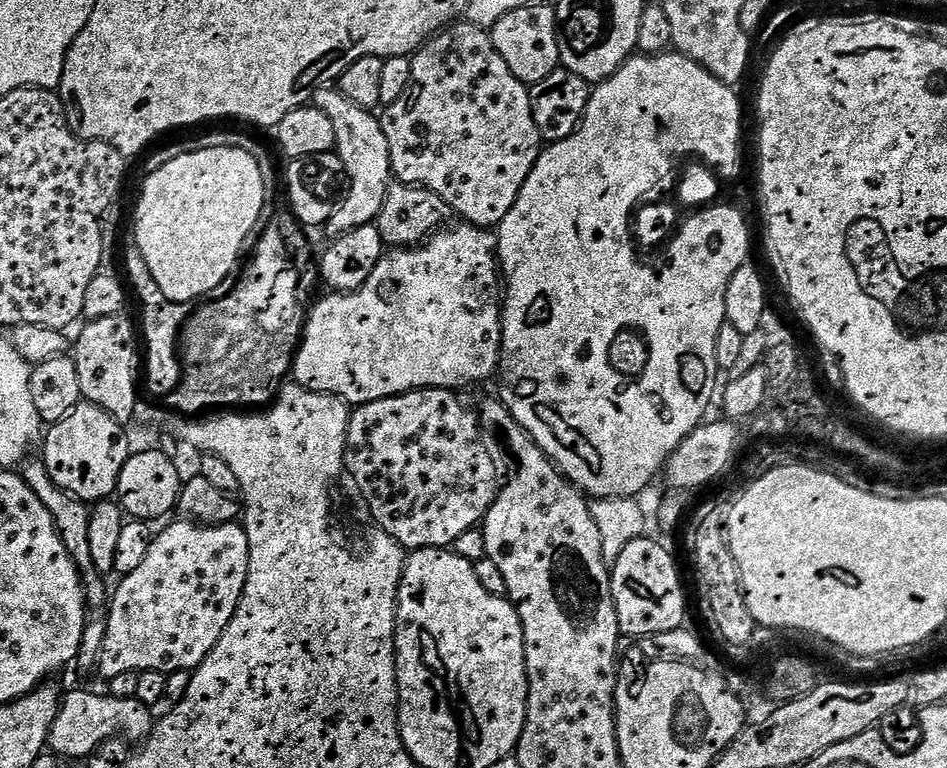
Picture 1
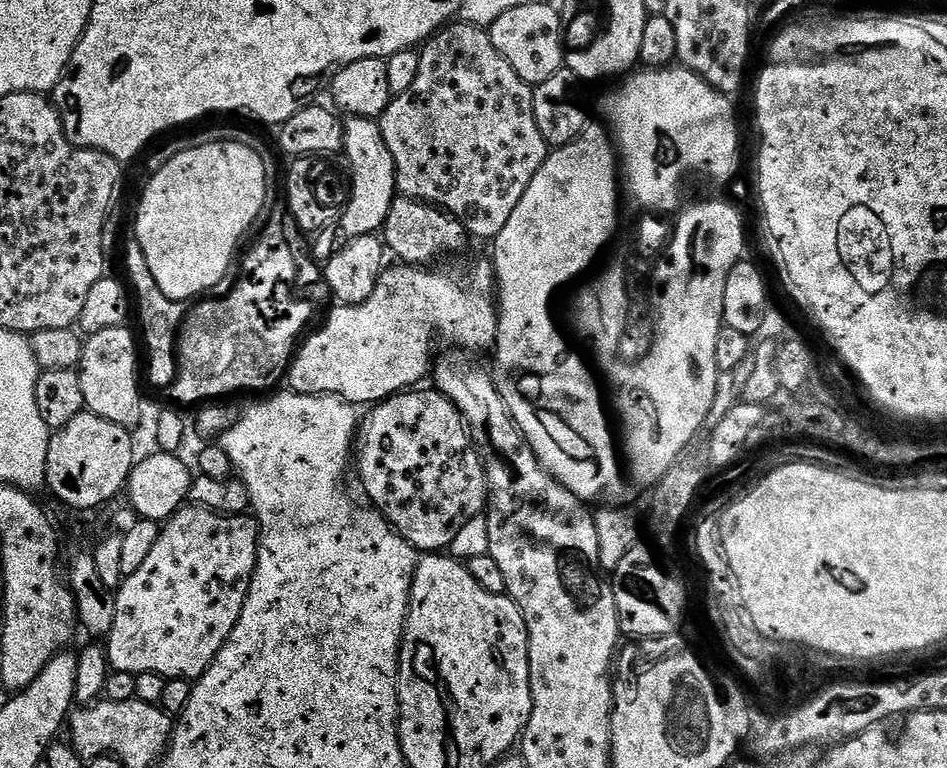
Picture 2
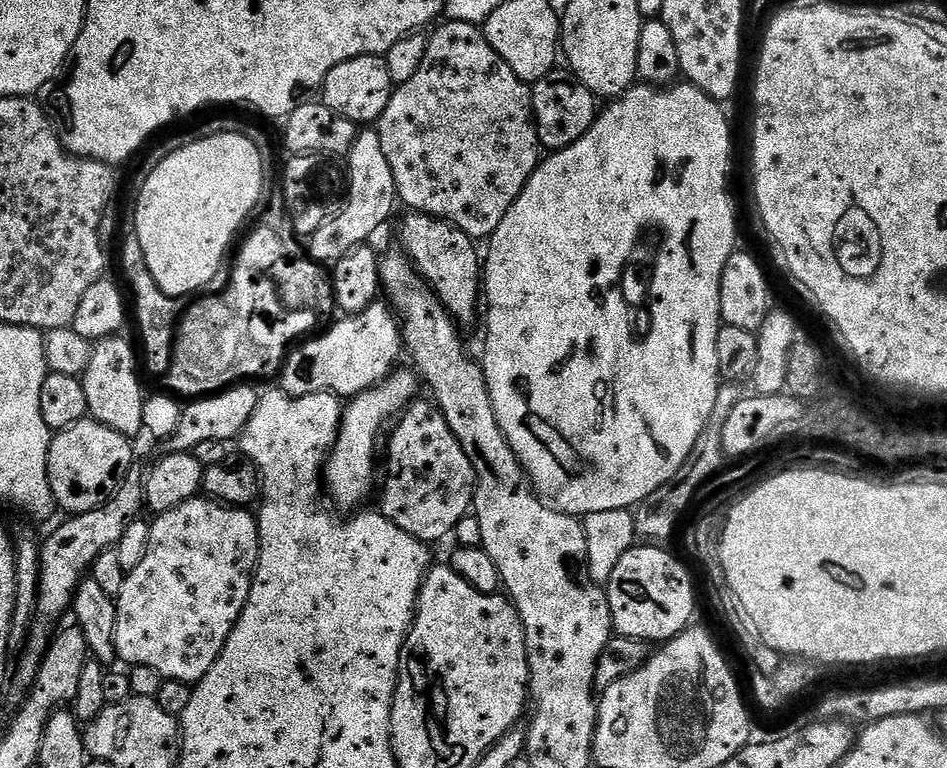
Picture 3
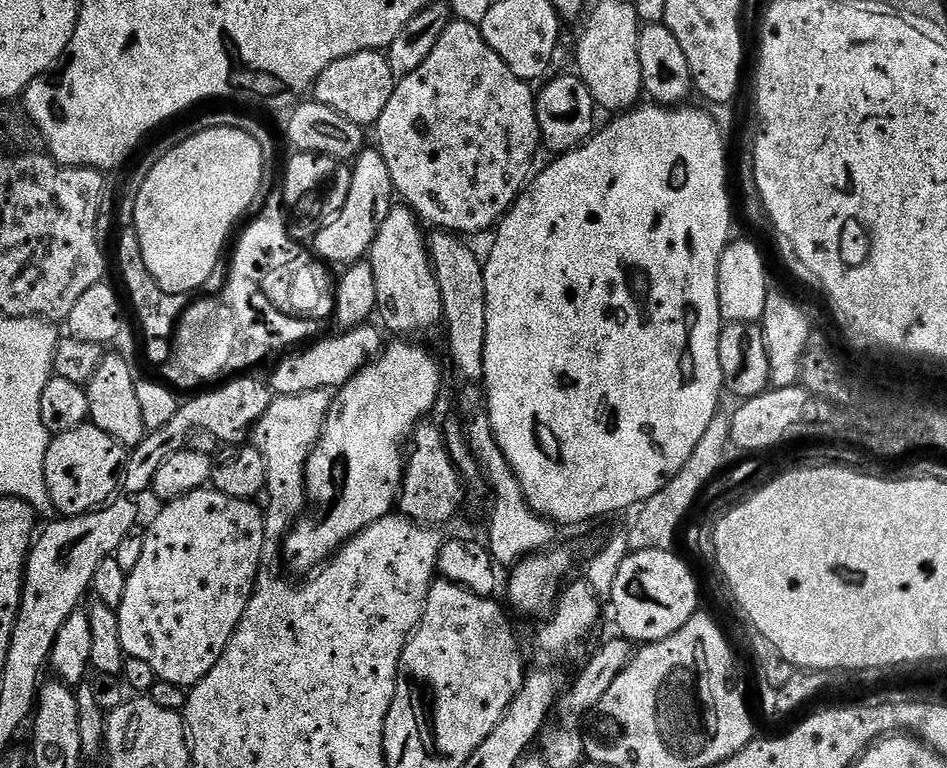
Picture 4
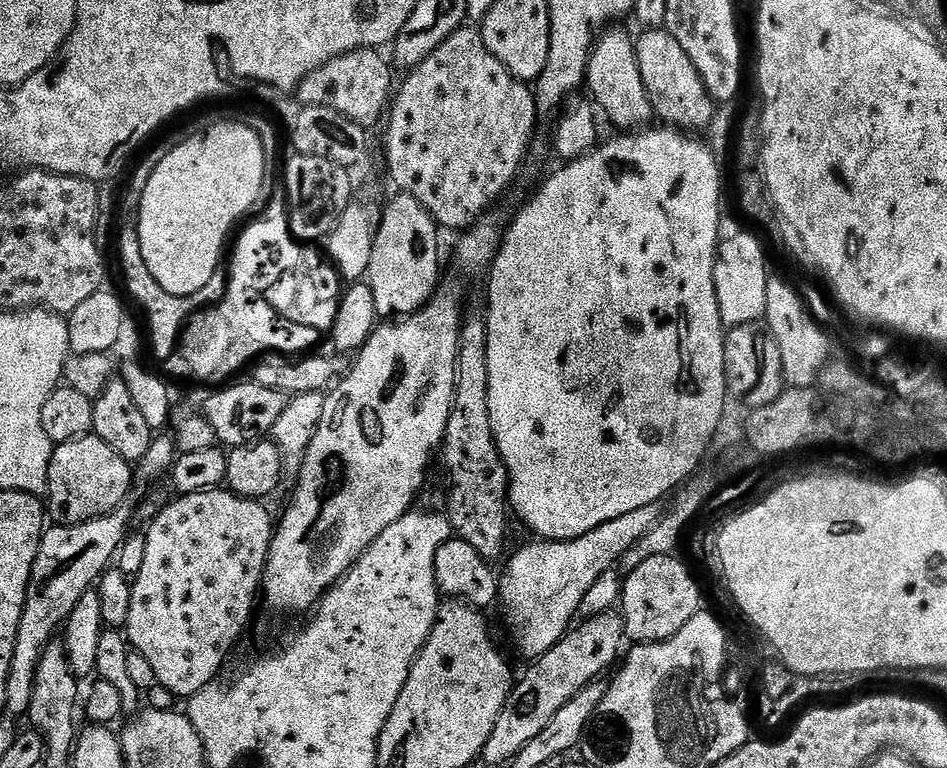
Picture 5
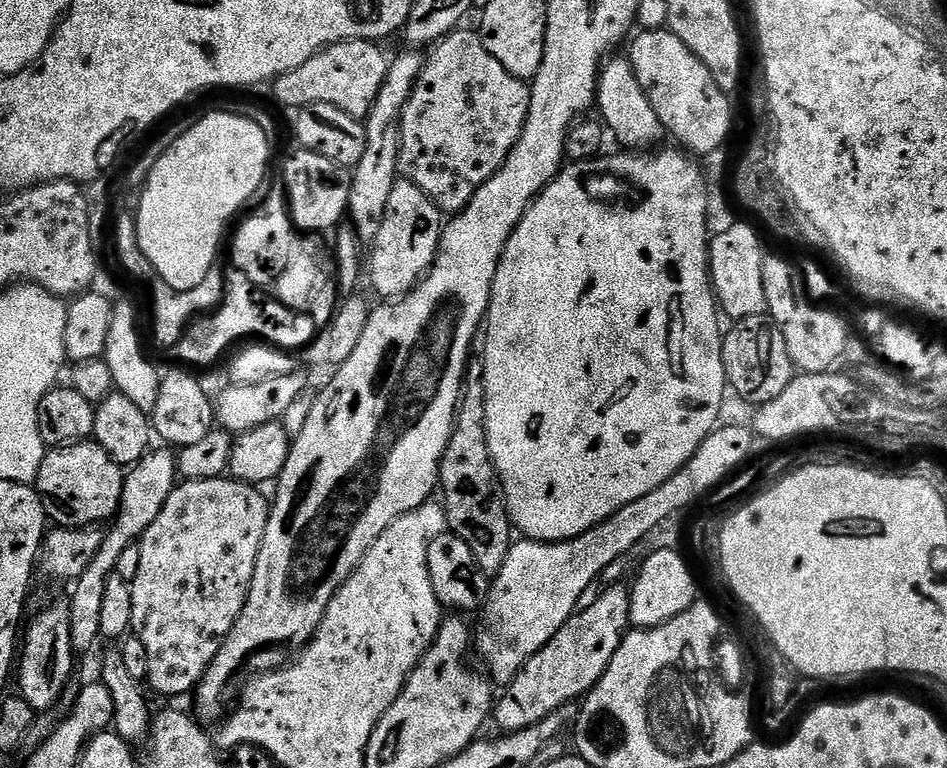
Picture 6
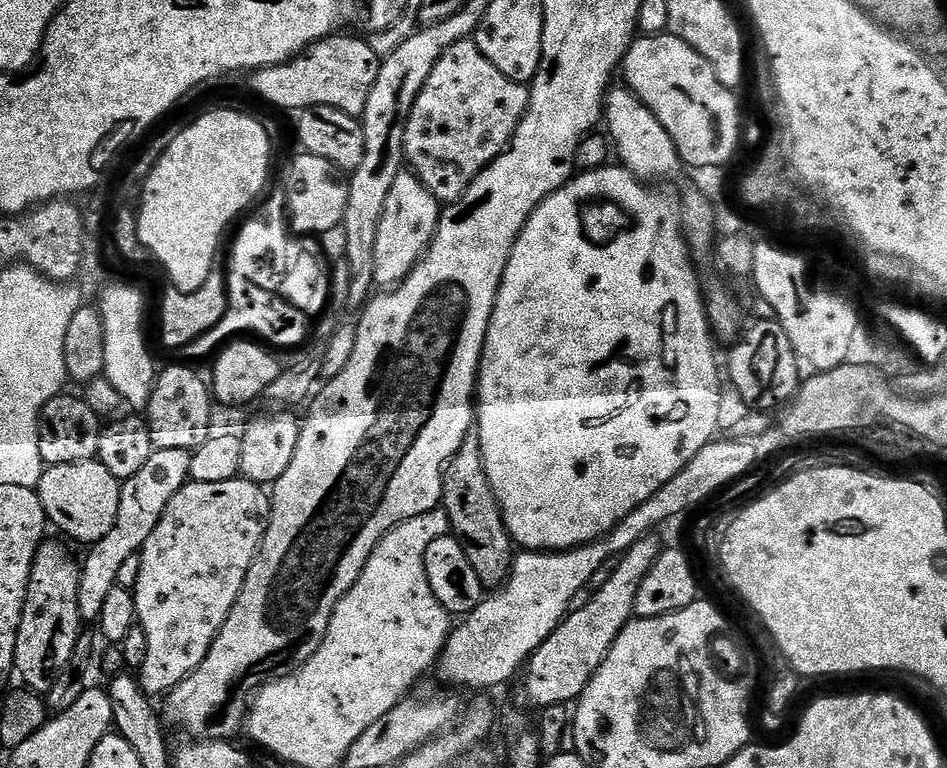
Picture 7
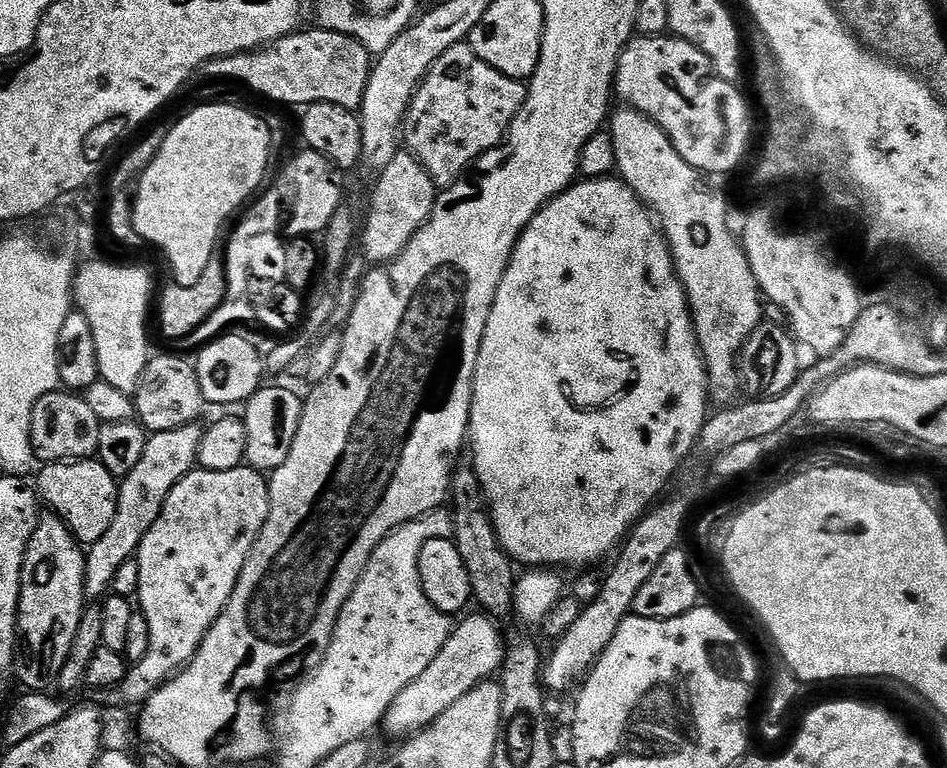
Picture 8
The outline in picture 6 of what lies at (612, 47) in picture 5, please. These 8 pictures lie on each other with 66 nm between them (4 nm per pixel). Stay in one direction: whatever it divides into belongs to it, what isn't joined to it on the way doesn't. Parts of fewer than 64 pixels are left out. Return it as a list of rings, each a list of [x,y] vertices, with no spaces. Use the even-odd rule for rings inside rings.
[[[609,59],[600,69],[600,78],[596,81],[596,104],[600,113],[599,119],[609,133],[616,135],[616,140],[624,150],[648,150],[662,137],[660,119],[654,114],[654,106],[650,106],[650,98],[638,86],[638,78],[632,69],[631,59]]]

